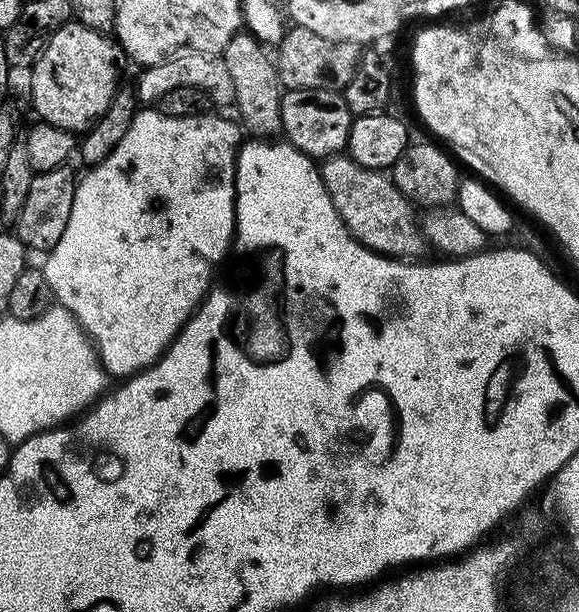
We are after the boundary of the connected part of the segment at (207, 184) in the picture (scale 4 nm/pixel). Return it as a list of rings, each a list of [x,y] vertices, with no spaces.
[[[144,107],[137,110],[134,117],[134,121],[131,122],[124,137],[121,141],[118,141],[118,145],[114,145],[114,153],[110,153],[110,157],[106,157],[100,163],[89,166],[85,175],[79,176],[76,184],[76,192],[74,193],[74,209],[70,209],[70,221],[66,221],[66,230],[63,231],[62,237],[58,240],[58,245],[54,245],[51,251],[47,252],[46,258],[48,259],[42,264],[42,270],[46,281],[50,285],[52,290],[52,298],[59,306],[64,307],[70,312],[74,318],[80,323],[80,327],[85,333],[87,338],[91,339],[99,356],[100,366],[108,372],[109,376],[116,377],[131,377],[138,371],[143,371],[145,367],[151,367],[161,355],[164,354],[164,350],[167,349],[172,342],[175,341],[178,332],[184,328],[184,324],[188,322],[189,317],[193,311],[200,306],[201,299],[208,294],[210,288],[213,286],[214,280],[212,280],[212,271],[216,271],[224,263],[224,258],[227,257],[228,251],[233,250],[234,240],[236,237],[236,159],[239,153],[239,148],[244,139],[244,133],[241,126],[233,119],[230,120],[220,115],[214,115],[214,112],[208,111],[202,115],[191,115],[190,117],[170,117],[166,113],[162,113],[158,107]]]

